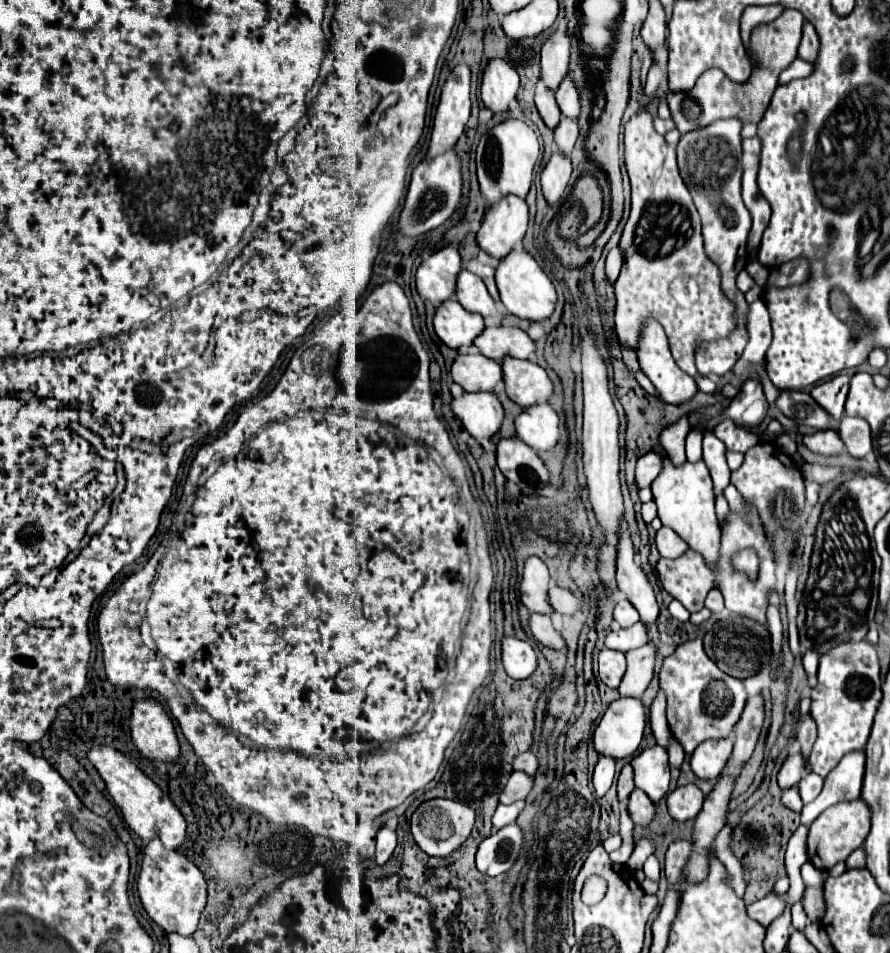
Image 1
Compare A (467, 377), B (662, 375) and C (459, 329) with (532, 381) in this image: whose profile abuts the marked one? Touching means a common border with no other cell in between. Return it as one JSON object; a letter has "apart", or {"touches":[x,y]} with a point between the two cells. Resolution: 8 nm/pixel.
{"A":{"touches":[501,370]},"B":"apart","C":"apart"}

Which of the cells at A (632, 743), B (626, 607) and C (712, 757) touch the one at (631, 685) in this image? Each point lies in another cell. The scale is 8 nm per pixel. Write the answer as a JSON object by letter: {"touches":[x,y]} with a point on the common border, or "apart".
{"A":{"touches":[630,697]},"B":"apart","C":"apart"}

